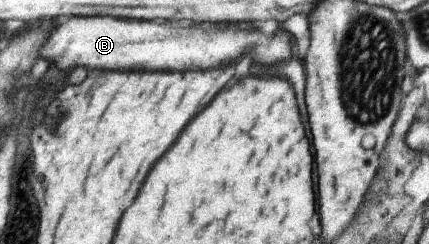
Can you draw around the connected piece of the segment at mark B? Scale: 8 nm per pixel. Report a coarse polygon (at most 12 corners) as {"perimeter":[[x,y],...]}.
{"perimeter":[[68,18],[60,70],[208,70],[292,52],[284,30]]}

